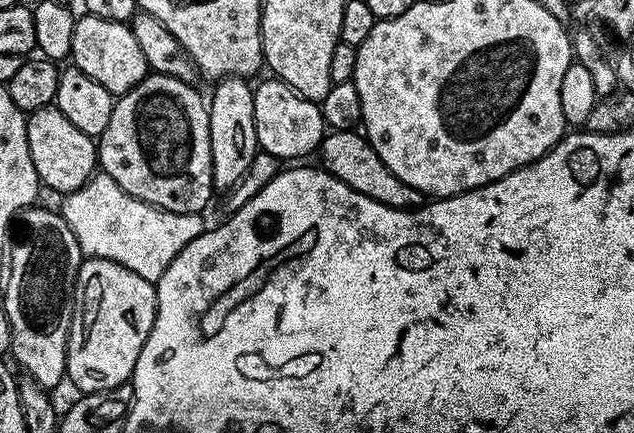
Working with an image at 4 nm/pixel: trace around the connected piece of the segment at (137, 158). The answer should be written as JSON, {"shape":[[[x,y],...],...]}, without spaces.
{"shape":[[[154,72],[142,78],[131,91],[116,97],[111,122],[107,122],[107,130],[103,130],[97,145],[100,171],[115,178],[127,194],[151,206],[179,214],[204,213],[209,199],[215,195],[215,189],[211,170],[209,109],[197,90],[194,85],[179,78]]]}

